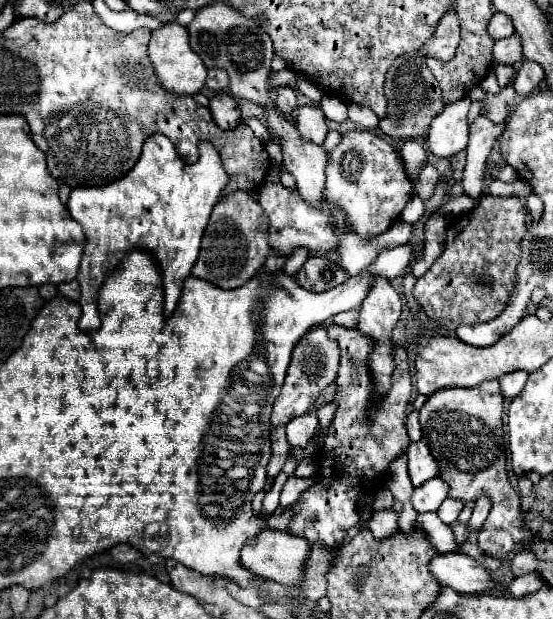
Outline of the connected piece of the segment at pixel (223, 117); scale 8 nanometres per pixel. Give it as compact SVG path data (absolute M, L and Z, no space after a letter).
M227 93L215 95L209 103L209 109L221 129L235 129L241 123L241 111L237 107L237 101Z

